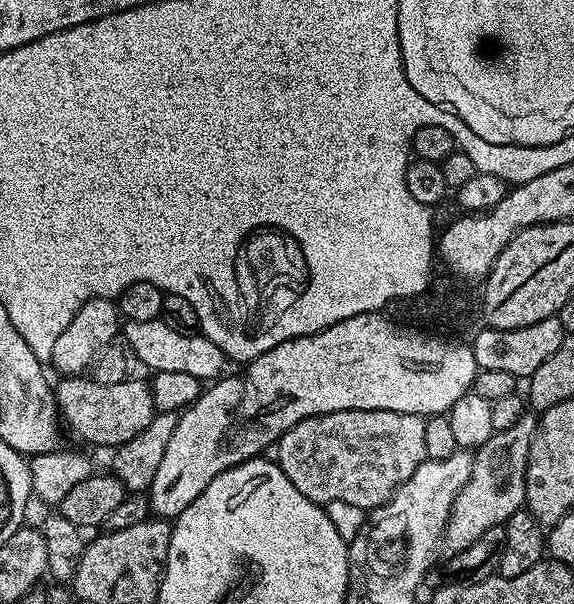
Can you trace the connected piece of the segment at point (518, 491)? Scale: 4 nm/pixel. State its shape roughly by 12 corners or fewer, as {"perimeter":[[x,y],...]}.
{"perimeter":[[538,416],[494,431],[445,526],[467,549],[525,507]]}

